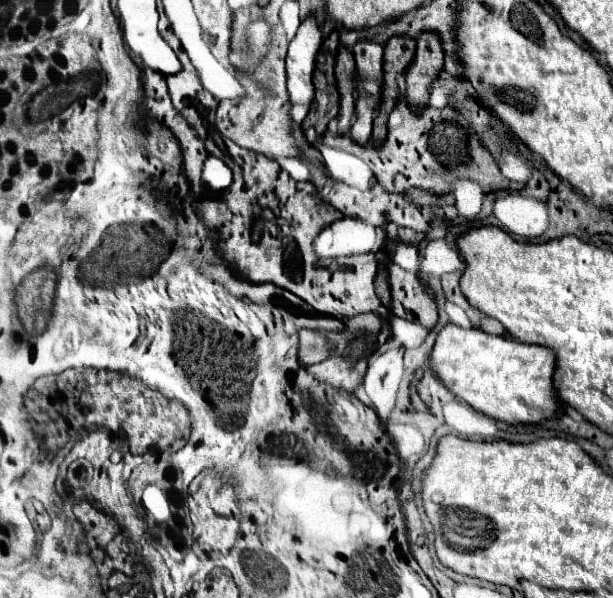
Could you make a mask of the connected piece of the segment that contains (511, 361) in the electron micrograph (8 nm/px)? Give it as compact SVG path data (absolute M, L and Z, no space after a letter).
M445 325L433 345L429 365L437 379L457 399L463 399L475 411L505 423L539 423L557 413L553 389L555 355L541 345L527 345L507 335L491 335L477 327L463 329Z

